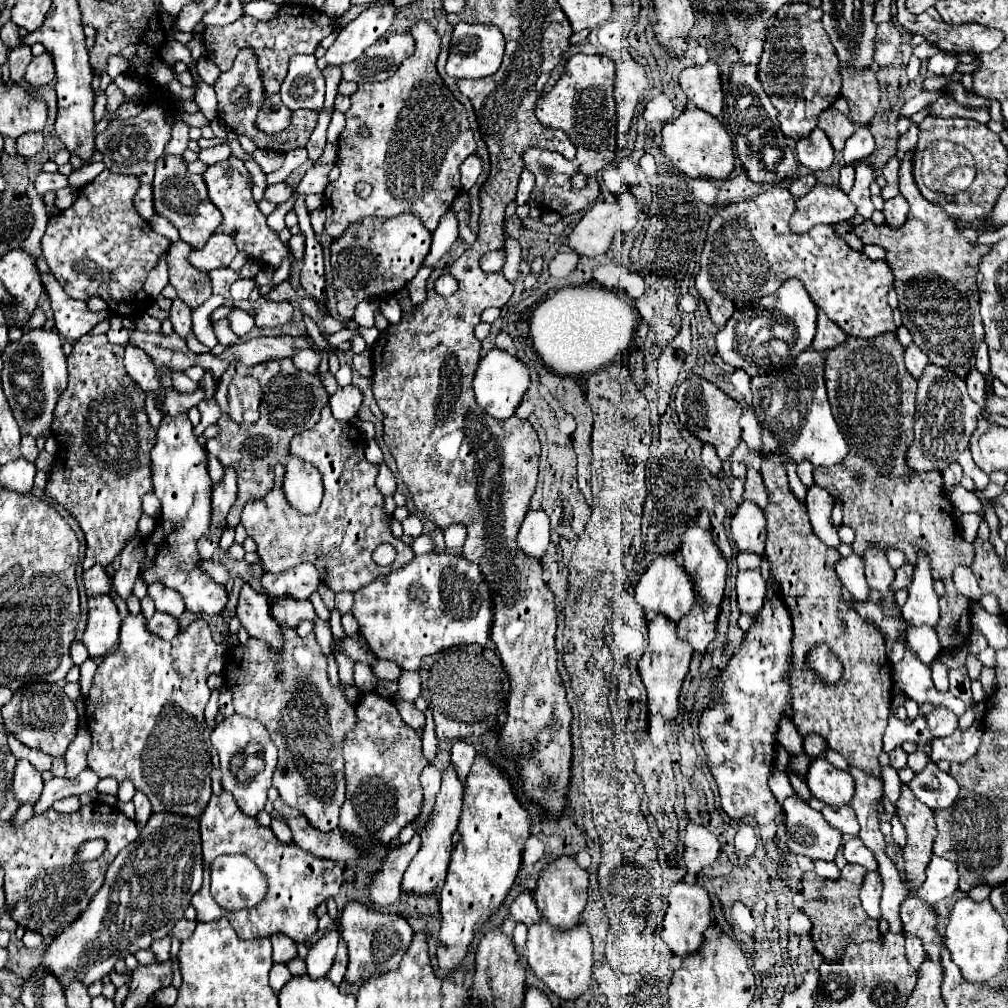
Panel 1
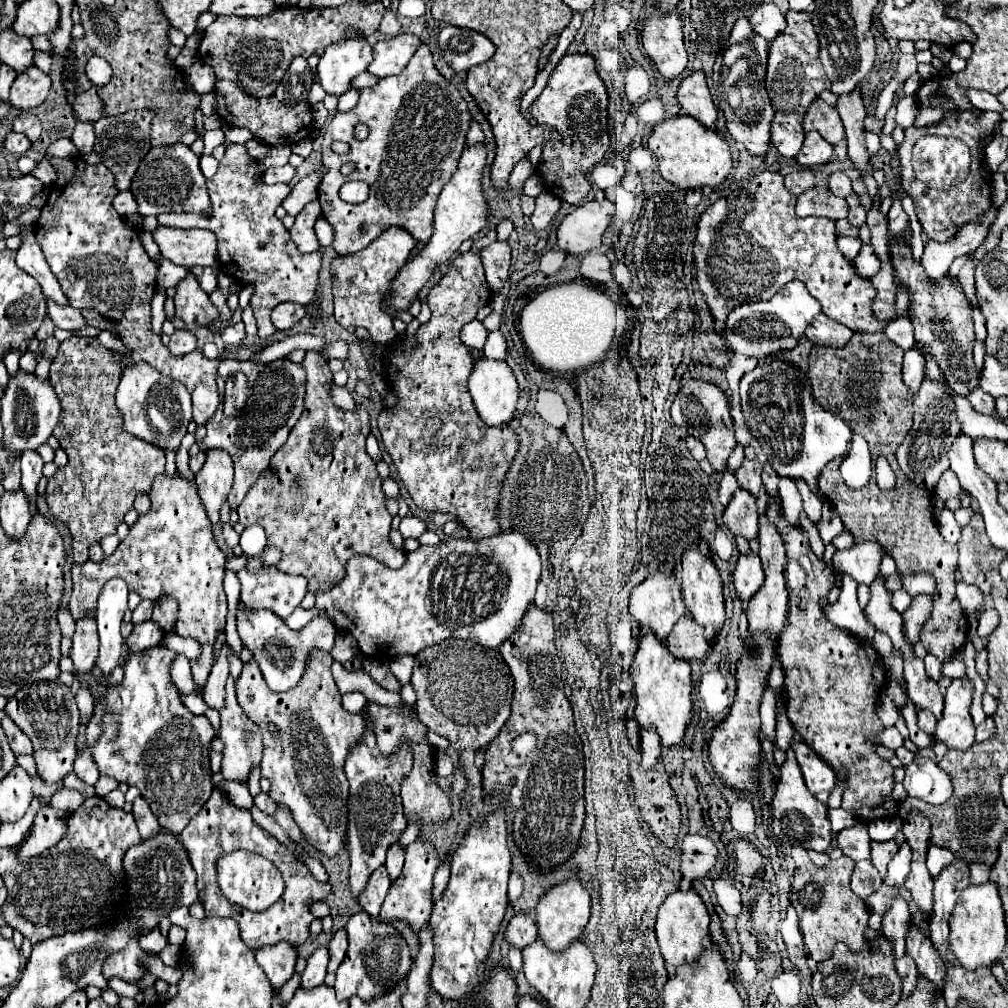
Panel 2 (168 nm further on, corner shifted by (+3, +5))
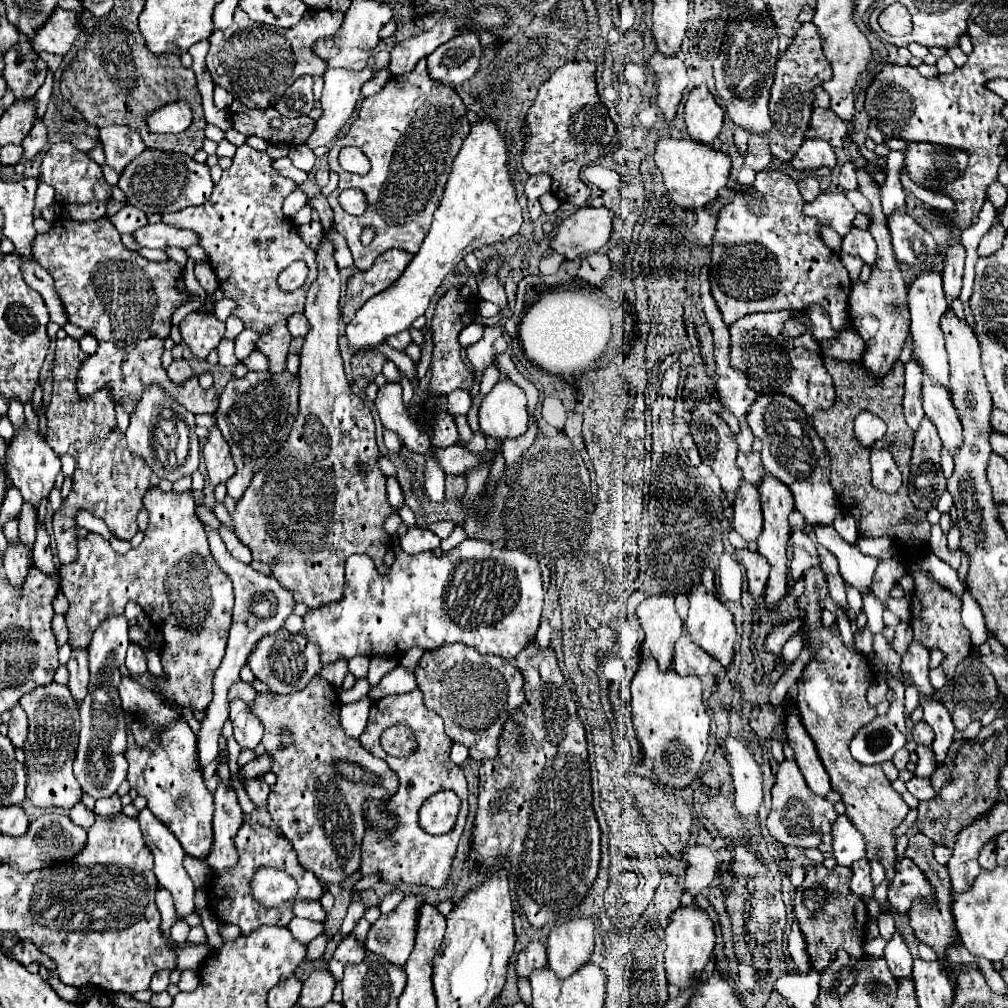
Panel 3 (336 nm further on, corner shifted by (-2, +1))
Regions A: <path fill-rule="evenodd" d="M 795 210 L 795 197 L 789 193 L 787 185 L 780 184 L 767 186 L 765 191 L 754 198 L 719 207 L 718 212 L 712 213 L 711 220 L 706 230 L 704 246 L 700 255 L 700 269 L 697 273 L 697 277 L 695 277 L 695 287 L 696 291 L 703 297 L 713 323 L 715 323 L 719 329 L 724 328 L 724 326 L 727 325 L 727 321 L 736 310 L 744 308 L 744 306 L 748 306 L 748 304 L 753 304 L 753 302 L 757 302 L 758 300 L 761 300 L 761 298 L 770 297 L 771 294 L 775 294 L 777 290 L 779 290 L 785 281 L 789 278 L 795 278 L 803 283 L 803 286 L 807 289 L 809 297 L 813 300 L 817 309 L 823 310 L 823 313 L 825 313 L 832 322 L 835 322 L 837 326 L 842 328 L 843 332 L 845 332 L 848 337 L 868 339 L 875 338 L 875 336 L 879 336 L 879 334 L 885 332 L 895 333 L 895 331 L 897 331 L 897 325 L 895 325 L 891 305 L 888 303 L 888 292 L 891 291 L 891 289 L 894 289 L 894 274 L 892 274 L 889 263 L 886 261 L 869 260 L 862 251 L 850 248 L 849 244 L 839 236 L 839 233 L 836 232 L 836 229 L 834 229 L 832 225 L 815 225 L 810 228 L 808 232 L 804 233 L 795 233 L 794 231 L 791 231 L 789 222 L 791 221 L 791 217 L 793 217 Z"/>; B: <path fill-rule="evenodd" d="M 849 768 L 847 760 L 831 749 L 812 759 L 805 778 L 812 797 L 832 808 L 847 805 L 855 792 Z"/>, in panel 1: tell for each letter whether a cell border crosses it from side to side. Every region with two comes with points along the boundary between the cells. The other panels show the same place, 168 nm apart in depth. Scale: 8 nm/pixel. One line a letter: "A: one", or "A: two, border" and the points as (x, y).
A: one
B: two, border (824, 754), (824, 757), (832, 765), (847, 771)

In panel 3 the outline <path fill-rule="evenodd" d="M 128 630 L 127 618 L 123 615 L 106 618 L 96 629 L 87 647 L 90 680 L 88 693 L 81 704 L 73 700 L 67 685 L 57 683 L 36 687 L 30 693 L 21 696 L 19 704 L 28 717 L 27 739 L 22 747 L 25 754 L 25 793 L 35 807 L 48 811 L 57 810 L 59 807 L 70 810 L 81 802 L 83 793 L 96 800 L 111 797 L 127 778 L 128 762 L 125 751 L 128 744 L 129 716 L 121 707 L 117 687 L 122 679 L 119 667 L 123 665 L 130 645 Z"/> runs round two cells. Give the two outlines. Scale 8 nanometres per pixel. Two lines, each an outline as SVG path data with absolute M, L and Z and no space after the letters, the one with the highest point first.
M114 616L102 621L87 647L90 680L88 693L79 707L81 730L73 761L73 773L81 790L99 800L116 794L121 782L127 778L128 762L125 758L129 716L123 710L117 692L122 679L119 667L123 665L130 645L125 616Z
M57 683L36 687L21 696L19 704L28 717L27 739L22 747L25 754L26 797L41 809L51 811L63 807L70 810L81 802L83 795L81 784L73 773L81 730L80 704L73 700L67 685Z

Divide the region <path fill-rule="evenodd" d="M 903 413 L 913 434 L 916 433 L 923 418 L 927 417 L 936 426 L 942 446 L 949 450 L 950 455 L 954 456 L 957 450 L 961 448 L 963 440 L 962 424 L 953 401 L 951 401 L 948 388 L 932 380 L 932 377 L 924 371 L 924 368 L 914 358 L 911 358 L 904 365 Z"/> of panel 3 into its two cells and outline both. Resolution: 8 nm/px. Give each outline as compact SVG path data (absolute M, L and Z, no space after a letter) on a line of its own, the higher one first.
M911 358L904 365L903 413L913 434L916 433L924 418L921 400L921 380L921 366L914 358Z
M921 367L921 400L924 417L933 422L937 434L950 455L954 456L961 448L963 435L962 424L955 410L949 390L946 386L937 384Z

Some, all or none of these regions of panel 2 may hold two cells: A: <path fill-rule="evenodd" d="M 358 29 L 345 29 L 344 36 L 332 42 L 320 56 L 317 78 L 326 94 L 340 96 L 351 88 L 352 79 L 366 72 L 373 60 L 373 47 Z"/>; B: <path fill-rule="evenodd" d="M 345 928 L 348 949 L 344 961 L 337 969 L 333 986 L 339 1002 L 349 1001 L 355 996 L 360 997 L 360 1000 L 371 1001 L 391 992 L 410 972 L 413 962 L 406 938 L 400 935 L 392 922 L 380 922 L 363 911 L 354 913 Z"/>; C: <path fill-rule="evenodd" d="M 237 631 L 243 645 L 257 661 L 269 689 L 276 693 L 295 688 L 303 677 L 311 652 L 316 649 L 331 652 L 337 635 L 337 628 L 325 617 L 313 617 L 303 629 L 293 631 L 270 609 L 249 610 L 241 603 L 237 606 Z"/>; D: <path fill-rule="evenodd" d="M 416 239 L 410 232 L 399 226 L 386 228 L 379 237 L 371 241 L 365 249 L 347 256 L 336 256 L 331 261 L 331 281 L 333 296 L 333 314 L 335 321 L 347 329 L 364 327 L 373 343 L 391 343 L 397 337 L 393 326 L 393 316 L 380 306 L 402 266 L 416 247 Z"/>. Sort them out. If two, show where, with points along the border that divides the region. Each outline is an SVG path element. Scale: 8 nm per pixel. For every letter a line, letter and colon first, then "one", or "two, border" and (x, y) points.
A: one
B: one
C: one
D: one

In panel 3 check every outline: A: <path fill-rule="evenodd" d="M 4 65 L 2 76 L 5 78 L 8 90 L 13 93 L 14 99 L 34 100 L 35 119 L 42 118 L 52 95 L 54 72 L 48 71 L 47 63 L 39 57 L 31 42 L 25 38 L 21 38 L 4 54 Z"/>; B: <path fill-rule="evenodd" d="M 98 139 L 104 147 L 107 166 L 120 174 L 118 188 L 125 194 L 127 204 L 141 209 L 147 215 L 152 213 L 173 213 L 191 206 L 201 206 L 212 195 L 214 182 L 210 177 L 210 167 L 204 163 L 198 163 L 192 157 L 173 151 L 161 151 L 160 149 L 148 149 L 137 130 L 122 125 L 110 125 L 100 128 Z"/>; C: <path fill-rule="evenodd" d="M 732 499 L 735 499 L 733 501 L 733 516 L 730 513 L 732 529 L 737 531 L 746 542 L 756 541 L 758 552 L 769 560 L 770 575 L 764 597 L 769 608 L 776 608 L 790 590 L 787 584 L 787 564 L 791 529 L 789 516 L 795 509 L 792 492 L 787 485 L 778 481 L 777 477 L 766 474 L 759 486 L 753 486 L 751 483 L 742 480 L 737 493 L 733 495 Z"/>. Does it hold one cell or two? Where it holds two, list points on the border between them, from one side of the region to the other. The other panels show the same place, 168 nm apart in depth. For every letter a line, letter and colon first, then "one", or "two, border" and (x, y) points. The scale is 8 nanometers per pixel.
A: two, border (48, 71), (36, 90), (34, 99)
B: two, border (145, 147), (132, 160), (119, 173)
C: two, border (758, 486), (762, 527), (756, 540)

